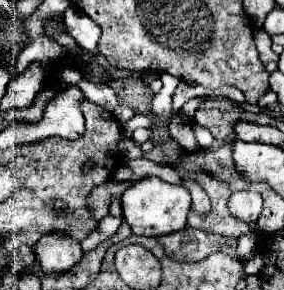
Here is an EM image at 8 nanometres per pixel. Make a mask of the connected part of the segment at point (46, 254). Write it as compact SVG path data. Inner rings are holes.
M52 231L34 245L34 255L44 273L64 273L80 261L82 249L70 235Z

